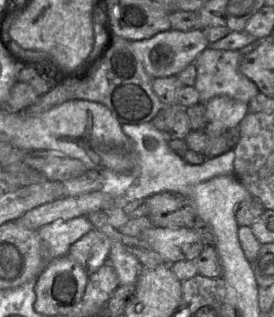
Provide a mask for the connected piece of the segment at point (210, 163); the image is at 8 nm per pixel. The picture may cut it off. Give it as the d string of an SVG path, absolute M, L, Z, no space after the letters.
M151 122L142 124L121 124L122 131L132 141L136 154L137 166L131 173L117 173L112 170L97 170L102 175L101 191L113 198L113 208L104 210L110 225L120 229L125 225L129 217L123 208L131 201L146 200L150 196L171 192L183 196L189 196L191 189L202 182L224 175L232 175L234 170L235 152L230 150L214 158L207 158L200 165L188 164L182 157L174 153L169 143L169 132L158 130Z

